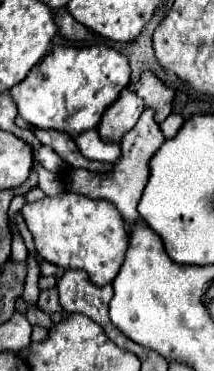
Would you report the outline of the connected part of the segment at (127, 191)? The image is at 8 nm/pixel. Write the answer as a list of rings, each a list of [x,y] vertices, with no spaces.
[[[144,109],[138,123],[120,141],[122,159],[114,165],[112,175],[94,175],[94,173],[90,173],[86,169],[74,169],[68,175],[66,185],[74,193],[82,193],[82,195],[88,195],[92,199],[108,199],[108,201],[112,201],[118,207],[118,211],[120,211],[120,215],[124,217],[126,223],[136,223],[140,219],[136,207],[138,207],[142,189],[144,189],[146,179],[148,179],[148,161],[152,157],[152,151],[156,151],[160,147],[160,143],[164,143],[164,135],[160,131],[160,125],[156,123],[154,113],[150,109]]]

